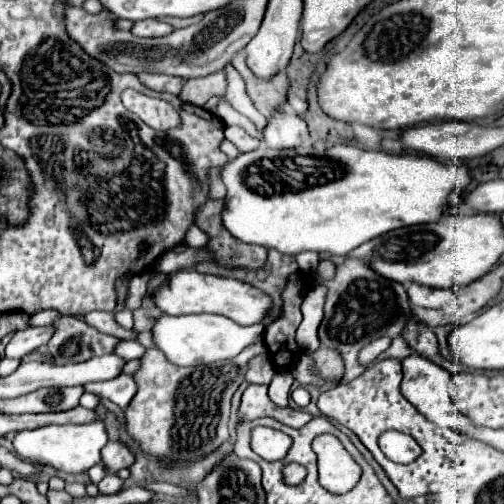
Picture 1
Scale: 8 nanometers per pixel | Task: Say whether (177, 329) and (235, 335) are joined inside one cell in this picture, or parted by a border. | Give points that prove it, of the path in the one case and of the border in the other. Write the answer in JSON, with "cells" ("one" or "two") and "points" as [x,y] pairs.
{"cells":"one","points":[[206,329]]}

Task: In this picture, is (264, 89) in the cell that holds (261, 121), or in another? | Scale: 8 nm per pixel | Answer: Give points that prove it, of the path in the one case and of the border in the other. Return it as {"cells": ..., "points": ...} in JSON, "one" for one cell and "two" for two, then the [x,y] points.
{"cells":"two","points":[[231,63],[243,77],[247,94],[253,101],[255,108],[268,119]]}

